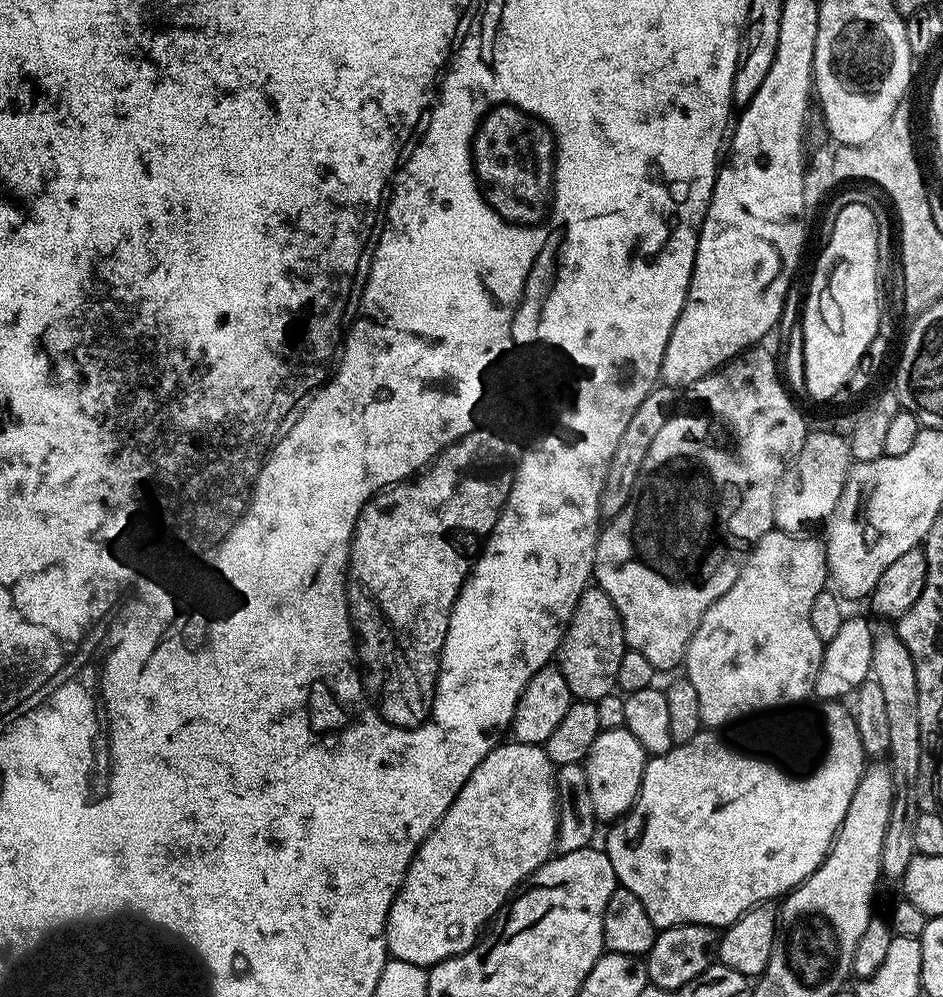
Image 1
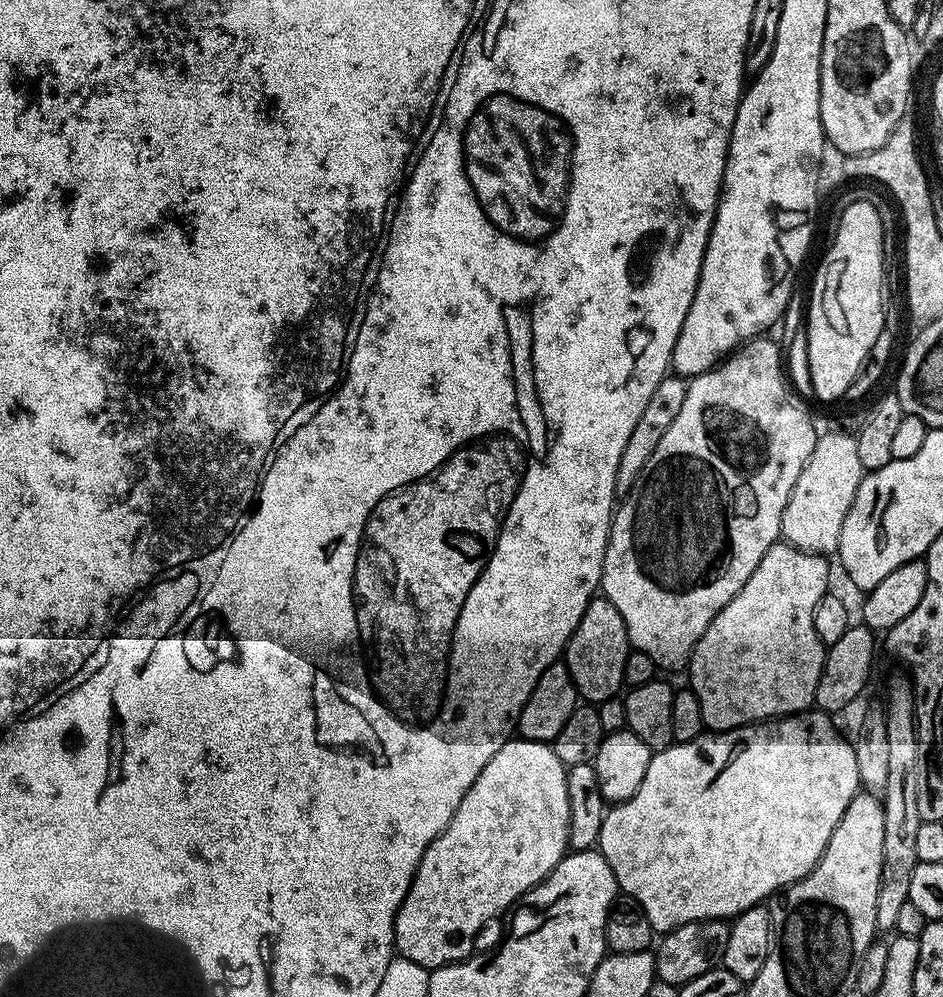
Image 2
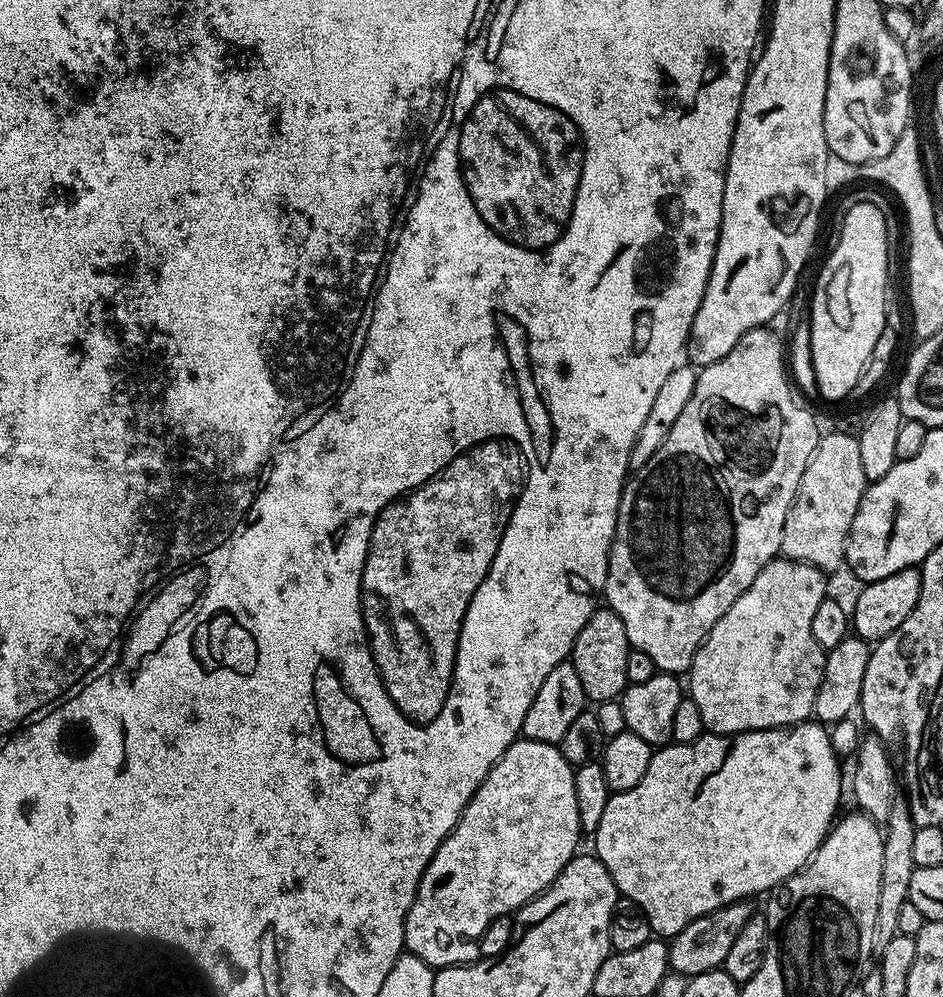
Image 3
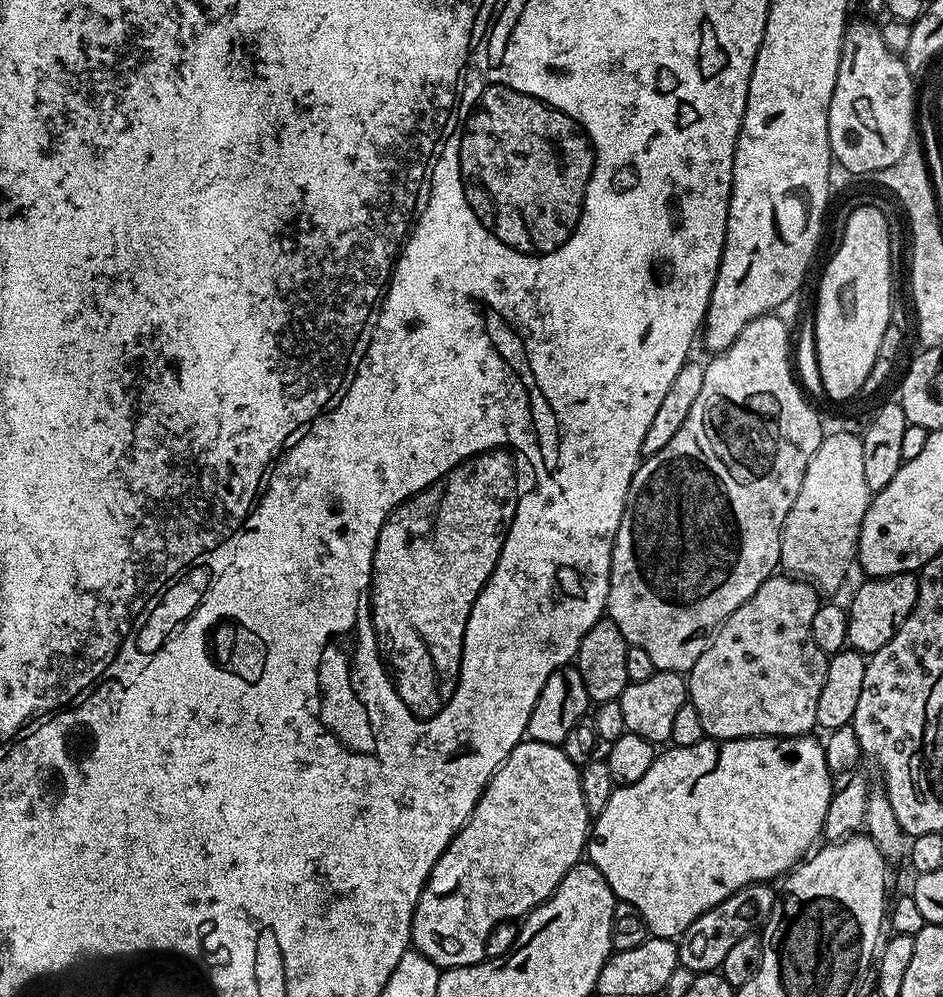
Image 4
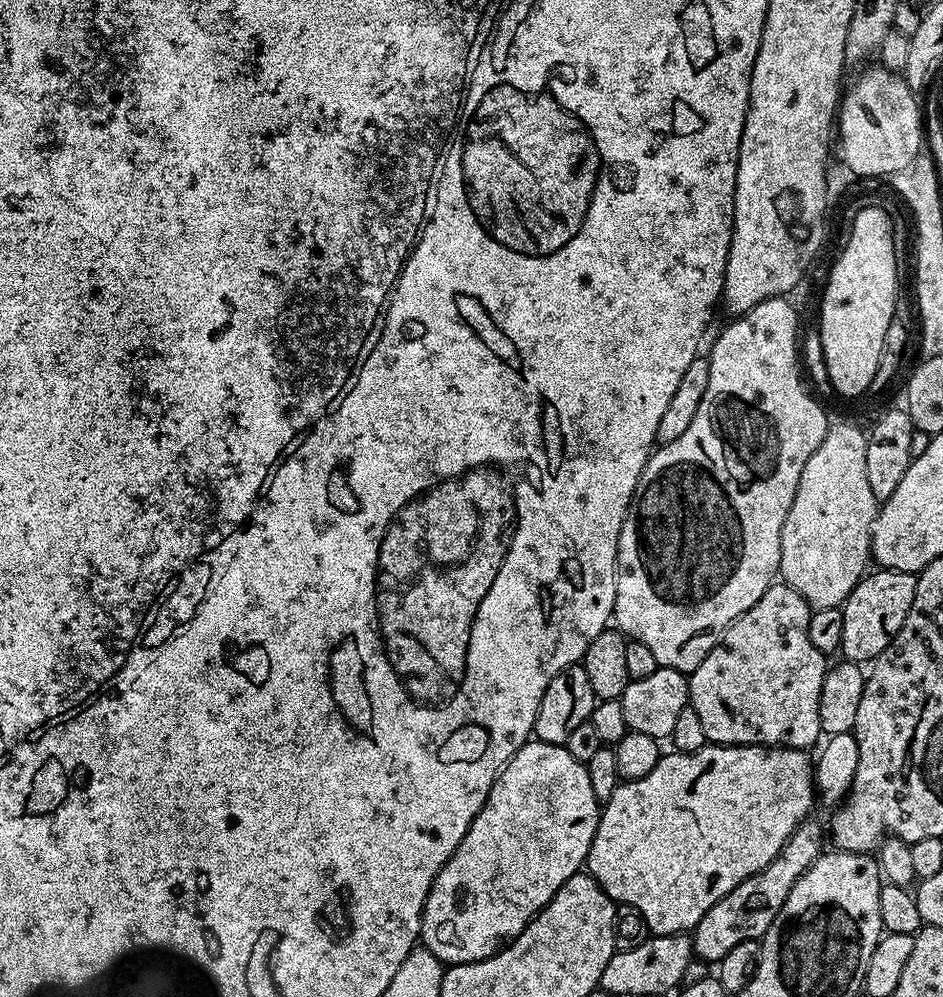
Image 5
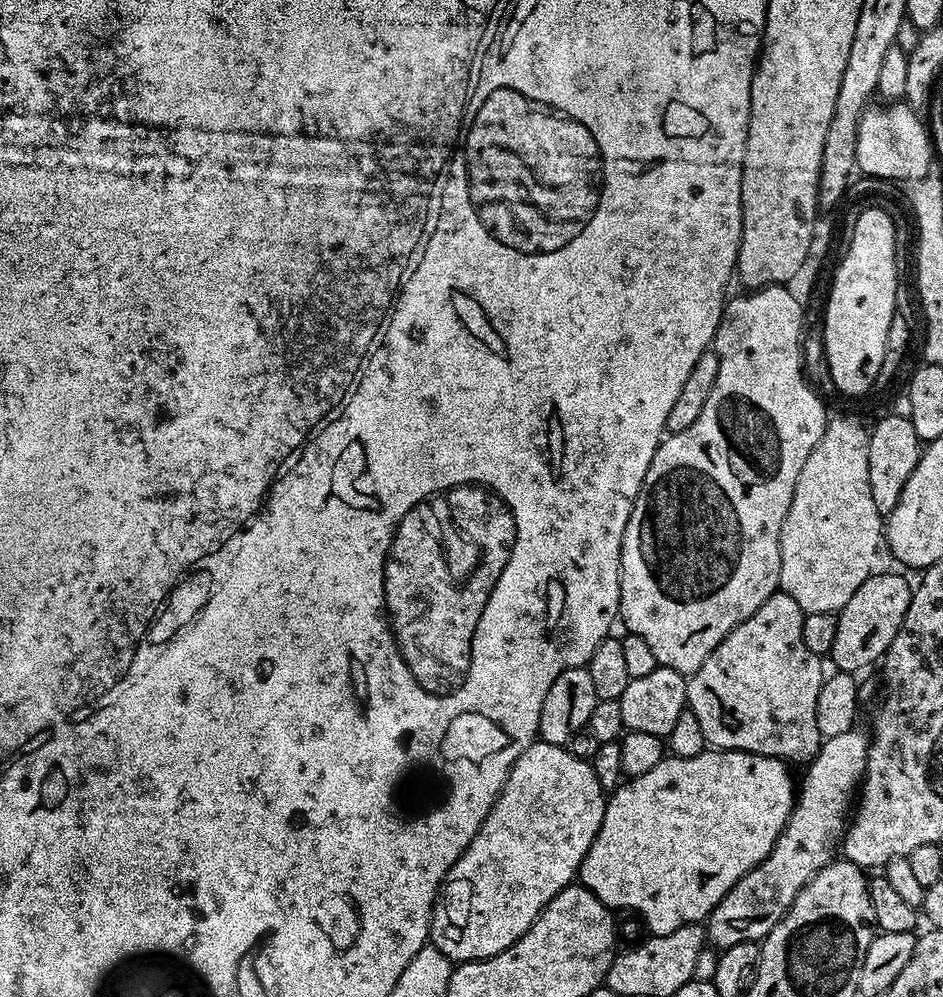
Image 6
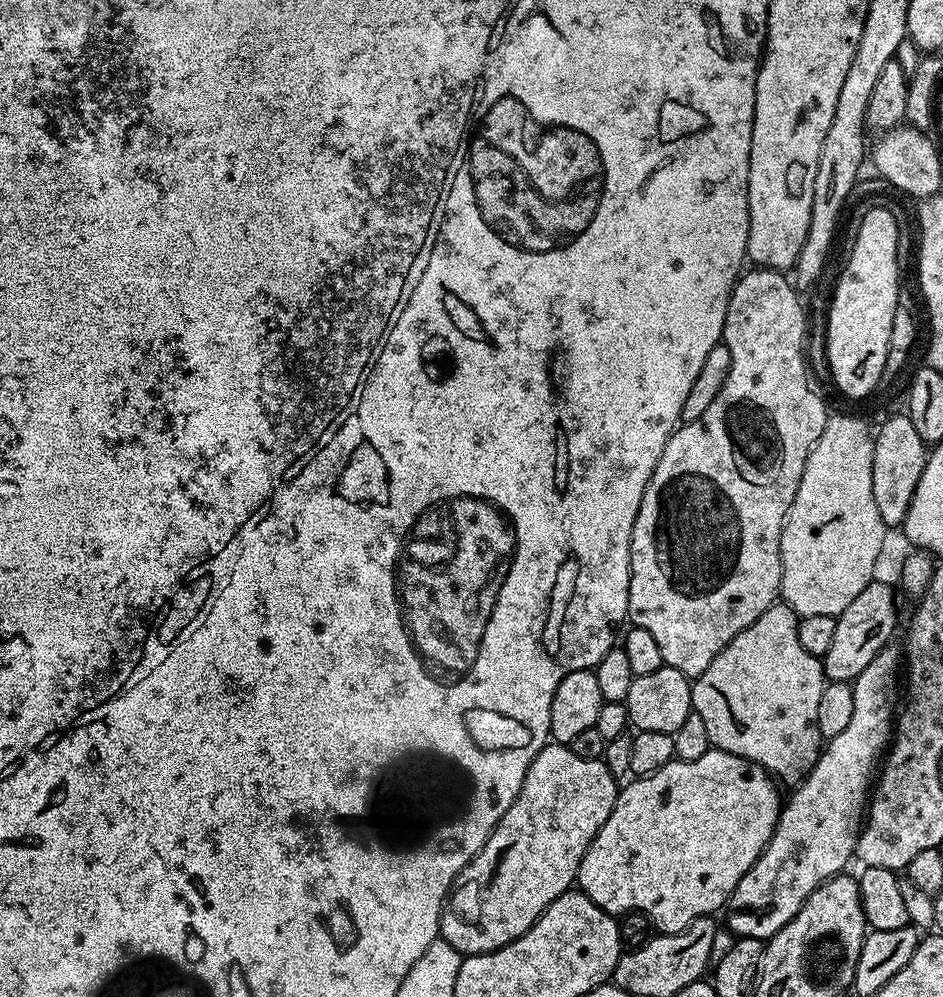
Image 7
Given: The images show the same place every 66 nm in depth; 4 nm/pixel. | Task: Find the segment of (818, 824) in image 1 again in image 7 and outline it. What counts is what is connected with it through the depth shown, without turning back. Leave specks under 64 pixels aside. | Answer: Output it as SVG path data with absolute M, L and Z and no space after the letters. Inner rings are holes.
M712 748L706 754L702 754L702 758L694 758L693 760L674 758L669 764L662 766L662 770L654 770L654 774L629 779L619 789L616 805L610 818L606 818L602 830L598 830L594 842L590 842L590 846L582 858L580 869L576 875L579 891L585 892L603 912L613 914L644 913L653 929L660 934L681 932L684 928L689 928L698 918L716 914L719 908L721 911L727 905L732 891L736 889L738 882L746 874L746 870L750 870L750 866L754 866L754 862L764 853L764 848L770 842L782 807L782 796L780 800L775 787L777 788L777 785L774 783L773 777L760 764L755 764L729 752L723 752L721 748Z

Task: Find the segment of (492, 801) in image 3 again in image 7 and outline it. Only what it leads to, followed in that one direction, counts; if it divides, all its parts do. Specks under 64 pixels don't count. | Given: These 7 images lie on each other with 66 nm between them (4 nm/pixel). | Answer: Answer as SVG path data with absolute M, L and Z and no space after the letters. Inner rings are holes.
M555 742L545 744L542 751L534 758L534 762L530 762L518 798L514 798L510 810L506 810L506 814L500 819L498 826L490 834L486 846L482 846L482 850L478 855L460 871L459 878L456 880L456 883L452 885L452 891L444 905L444 912L440 915L439 939L450 942L450 946L454 946L454 950L458 950L464 956L477 956L483 952L498 950L502 946L514 942L522 934L526 934L526 930L530 930L530 926L534 926L536 919L540 917L563 892L569 891L569 889L577 883L576 875L580 869L582 858L586 854L590 842L594 842L598 830L602 830L606 818L610 818L610 814L616 805L617 795L618 782L610 774L610 770L604 765L603 759L587 760L586 758L578 758L578 754L574 754L574 750L570 750L566 744L558 744Z

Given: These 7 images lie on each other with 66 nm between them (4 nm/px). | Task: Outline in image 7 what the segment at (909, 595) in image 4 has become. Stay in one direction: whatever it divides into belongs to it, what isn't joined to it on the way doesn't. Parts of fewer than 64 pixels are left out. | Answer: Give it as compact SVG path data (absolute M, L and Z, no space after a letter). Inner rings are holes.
M880 578L872 579L866 590L862 590L862 594L858 594L858 598L854 598L854 602L850 602L850 606L846 606L846 610L842 610L842 614L836 617L830 650L826 650L822 657L824 674L829 681L856 680L858 674L870 666L874 654L881 652L893 639L892 635L896 632L897 592L893 588L883 584Z

